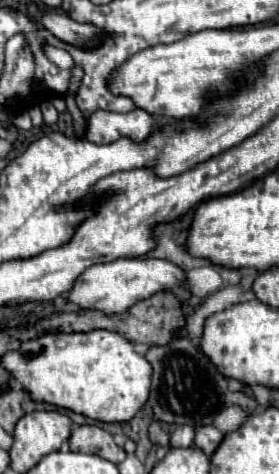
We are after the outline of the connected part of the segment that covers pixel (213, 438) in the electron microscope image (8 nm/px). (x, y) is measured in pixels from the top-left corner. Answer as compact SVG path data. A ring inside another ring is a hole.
M202 426L196 430L196 446L202 452L206 452L206 456L214 454L214 450L220 446L222 438L224 438L224 434L214 426Z

